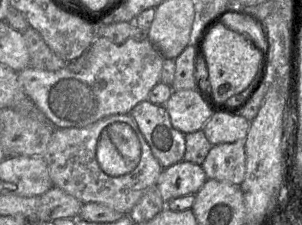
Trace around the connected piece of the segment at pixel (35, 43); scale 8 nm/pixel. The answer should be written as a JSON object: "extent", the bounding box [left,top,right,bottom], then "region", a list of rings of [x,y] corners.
{"extent":[21,26,67,71],"region":[[[29,26],[21,32],[28,48],[30,66],[35,69],[57,71],[66,67],[67,62],[58,57],[45,43],[41,35]]]}

